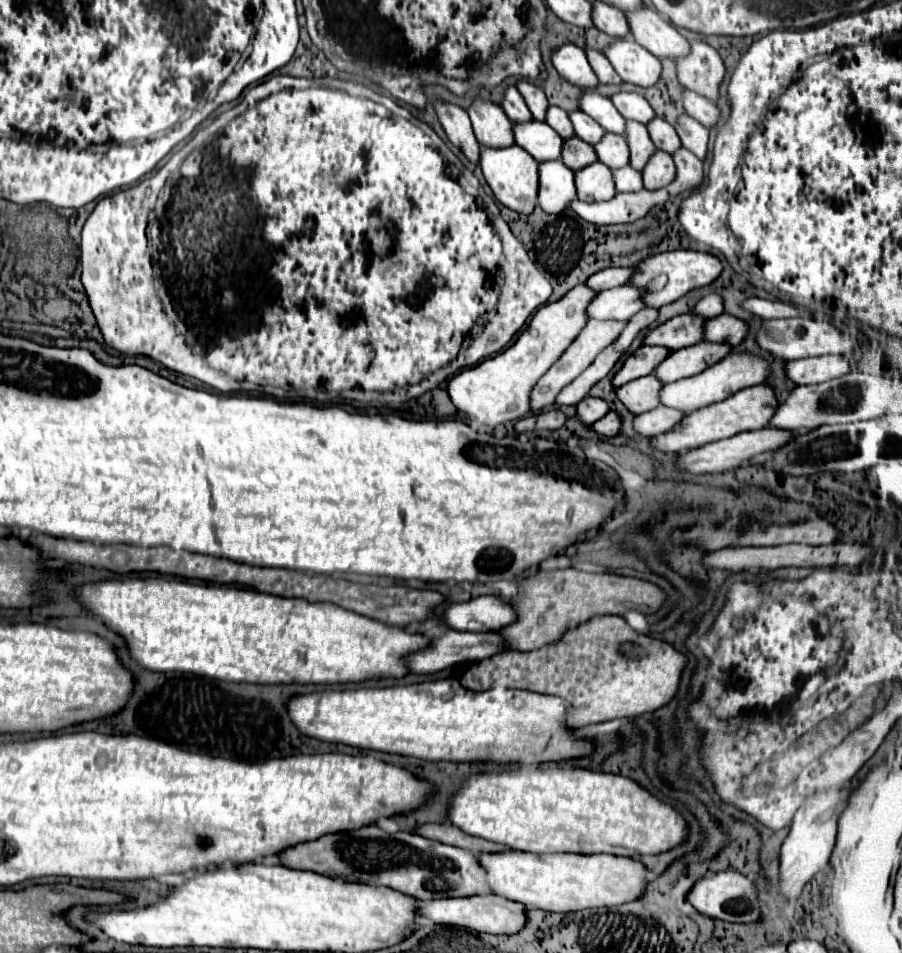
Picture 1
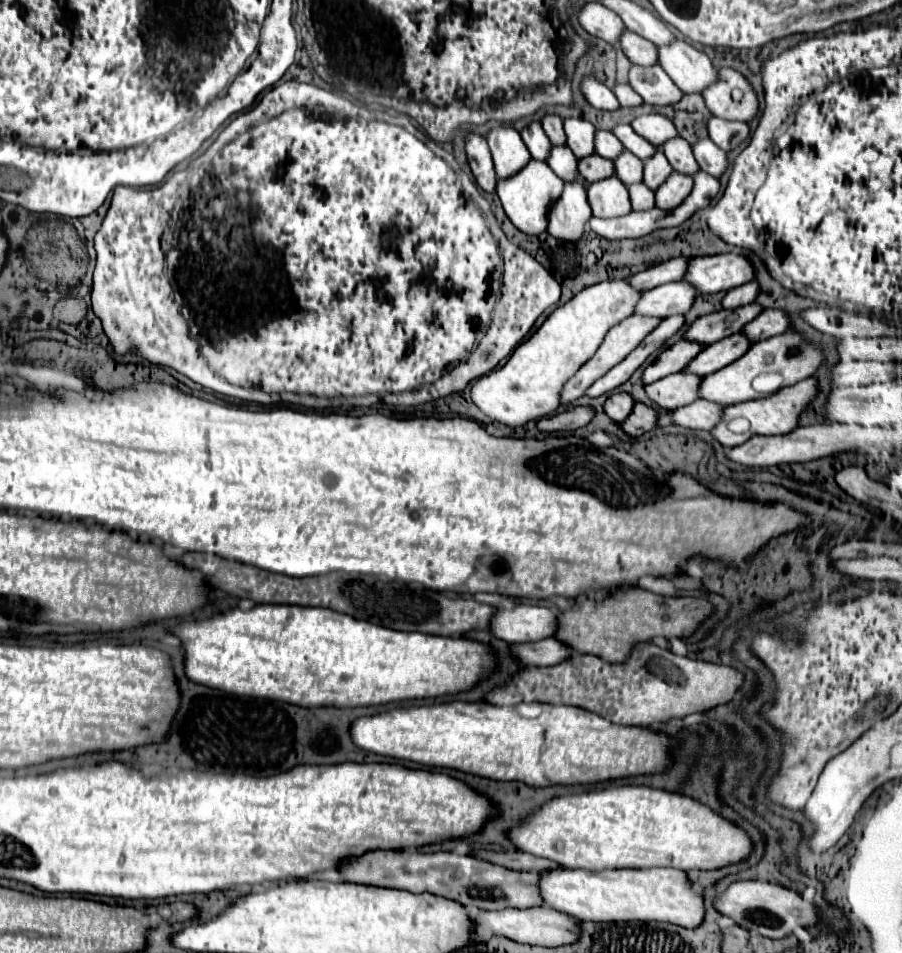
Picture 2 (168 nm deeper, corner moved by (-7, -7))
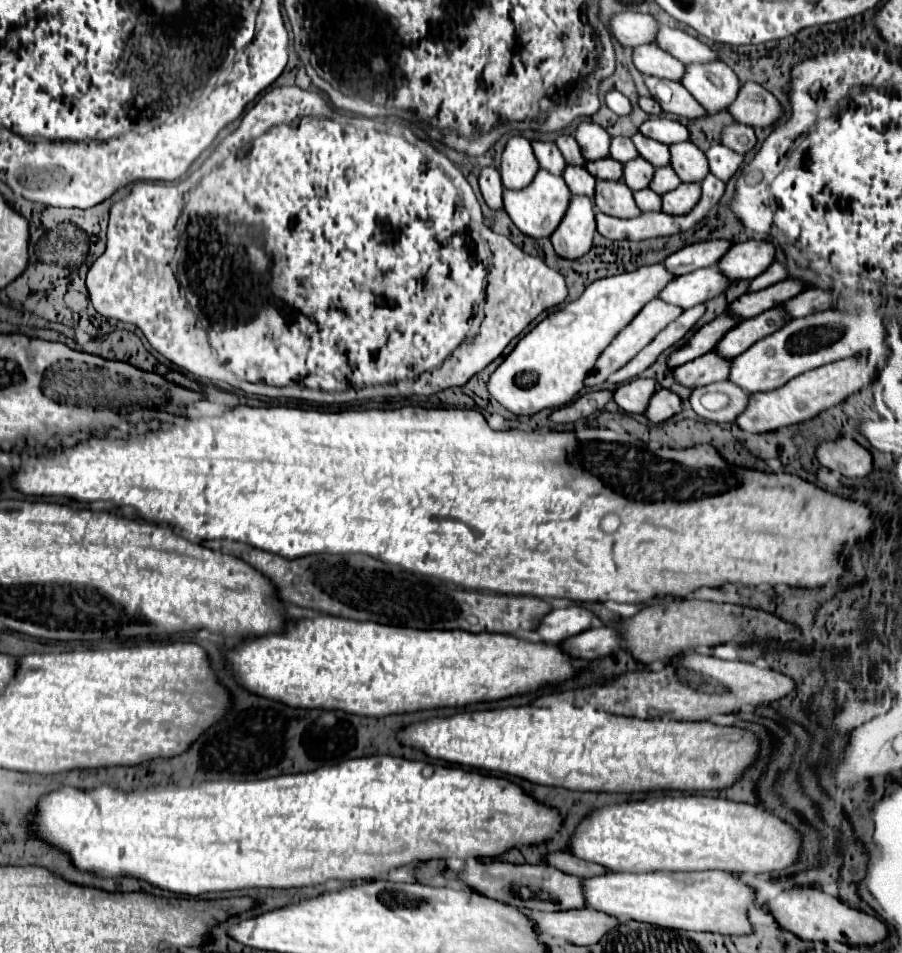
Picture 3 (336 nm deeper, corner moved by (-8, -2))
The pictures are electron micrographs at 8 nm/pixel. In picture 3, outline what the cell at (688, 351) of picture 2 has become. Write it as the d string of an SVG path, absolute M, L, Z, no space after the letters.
M722 314L716 320L704 324L700 330L696 330L686 340L684 346L670 352L668 362L666 362L668 368L678 368L678 366L682 366L682 364L686 364L686 362L690 362L690 360L694 360L698 356L708 354L732 326L736 326L736 318L726 316L726 314Z

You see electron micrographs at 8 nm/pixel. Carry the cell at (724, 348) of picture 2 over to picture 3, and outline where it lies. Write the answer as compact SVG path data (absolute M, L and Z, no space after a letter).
M772 308L760 316L742 320L732 330L728 330L724 334L724 338L716 344L714 352L720 358L732 360L732 358L740 356L746 348L750 348L754 342L758 342L760 338L780 330L780 326L784 322L786 322L786 318L784 318L784 312L780 308Z

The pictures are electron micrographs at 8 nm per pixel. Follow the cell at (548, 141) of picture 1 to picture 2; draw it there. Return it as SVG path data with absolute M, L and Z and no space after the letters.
M553 147L551 155L547 159L547 165L563 179L563 181L577 181L579 171L577 171L577 159L569 147Z

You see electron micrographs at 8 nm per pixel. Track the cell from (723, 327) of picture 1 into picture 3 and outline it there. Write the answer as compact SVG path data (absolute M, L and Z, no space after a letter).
M804 290L802 294L790 298L786 304L782 304L782 310L786 318L794 320L800 316L808 316L814 312L822 312L830 308L834 302L834 294L826 290Z

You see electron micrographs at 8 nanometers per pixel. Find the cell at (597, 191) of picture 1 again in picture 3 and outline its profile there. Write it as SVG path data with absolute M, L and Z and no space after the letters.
M598 180L596 194L594 194L594 206L600 212L616 216L616 218L634 218L640 214L640 208L636 206L632 198L632 190L622 180L620 182Z

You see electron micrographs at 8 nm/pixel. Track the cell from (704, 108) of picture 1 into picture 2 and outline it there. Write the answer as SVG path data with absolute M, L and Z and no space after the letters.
M711 117L707 129L709 129L711 141L717 147L721 147L723 151L731 151L737 145L741 145L741 143L737 143L737 137L743 135L743 141L749 137L749 125L747 123L725 121L725 119L719 119L719 117Z

